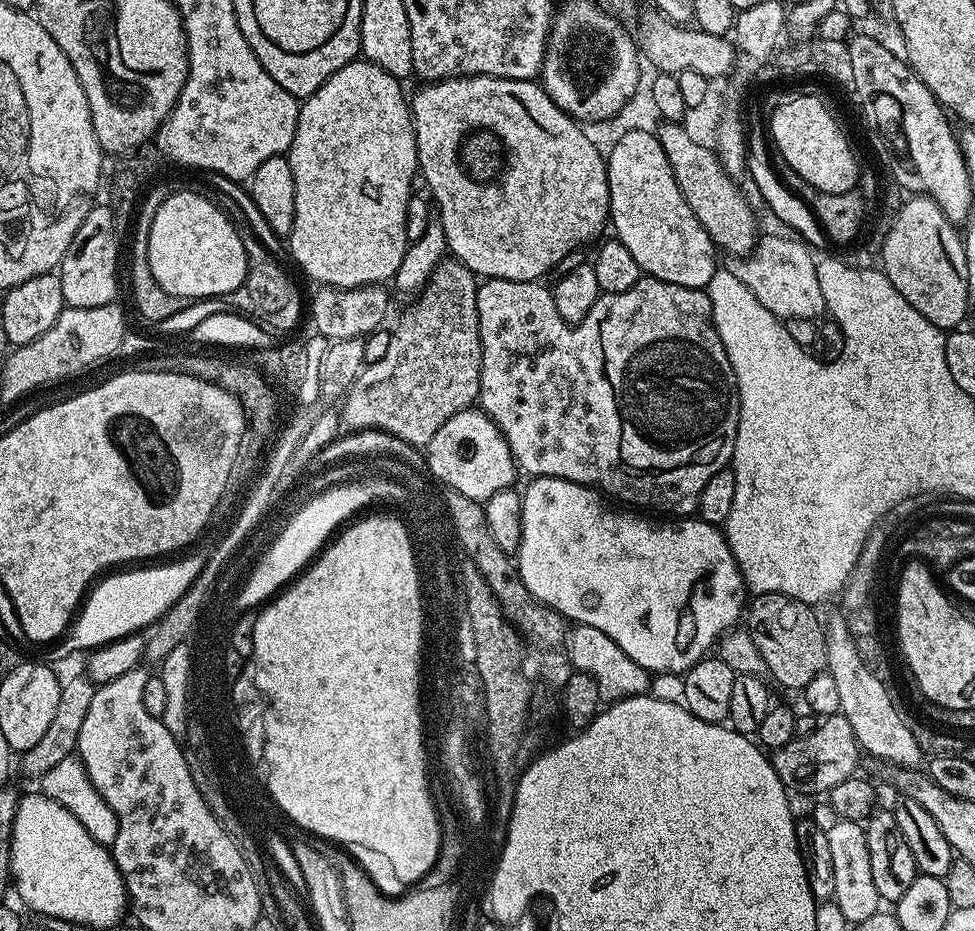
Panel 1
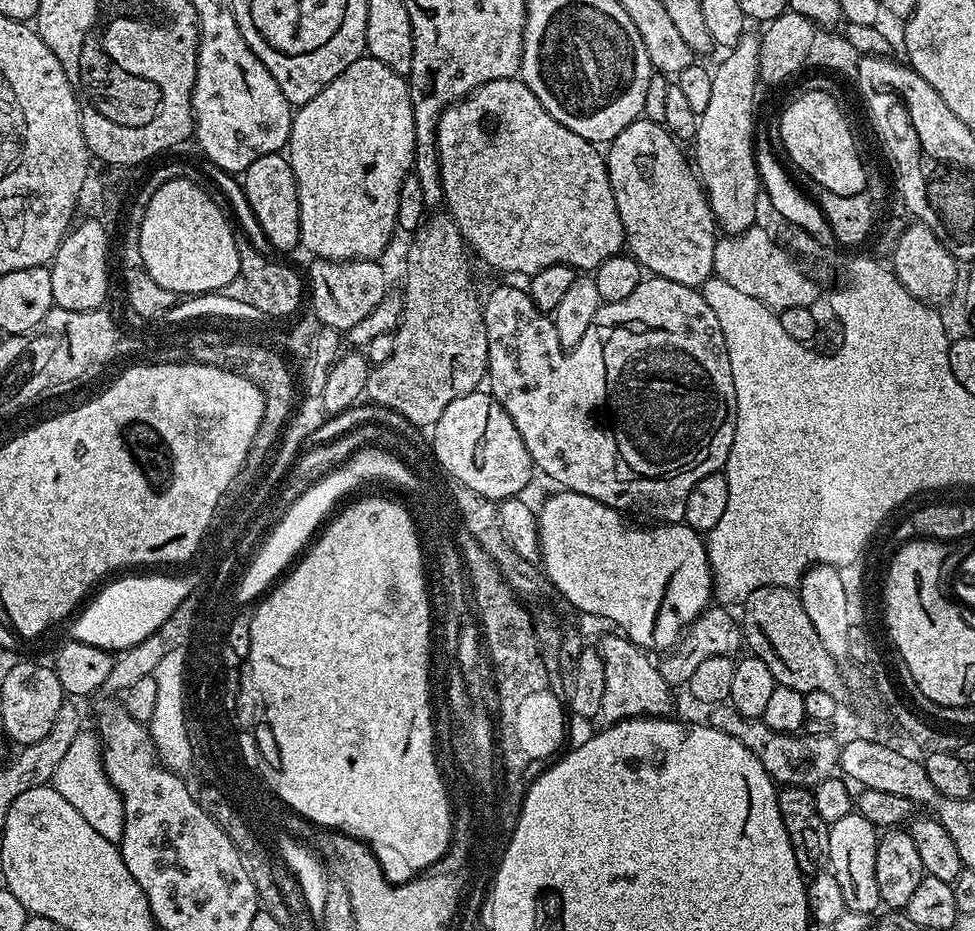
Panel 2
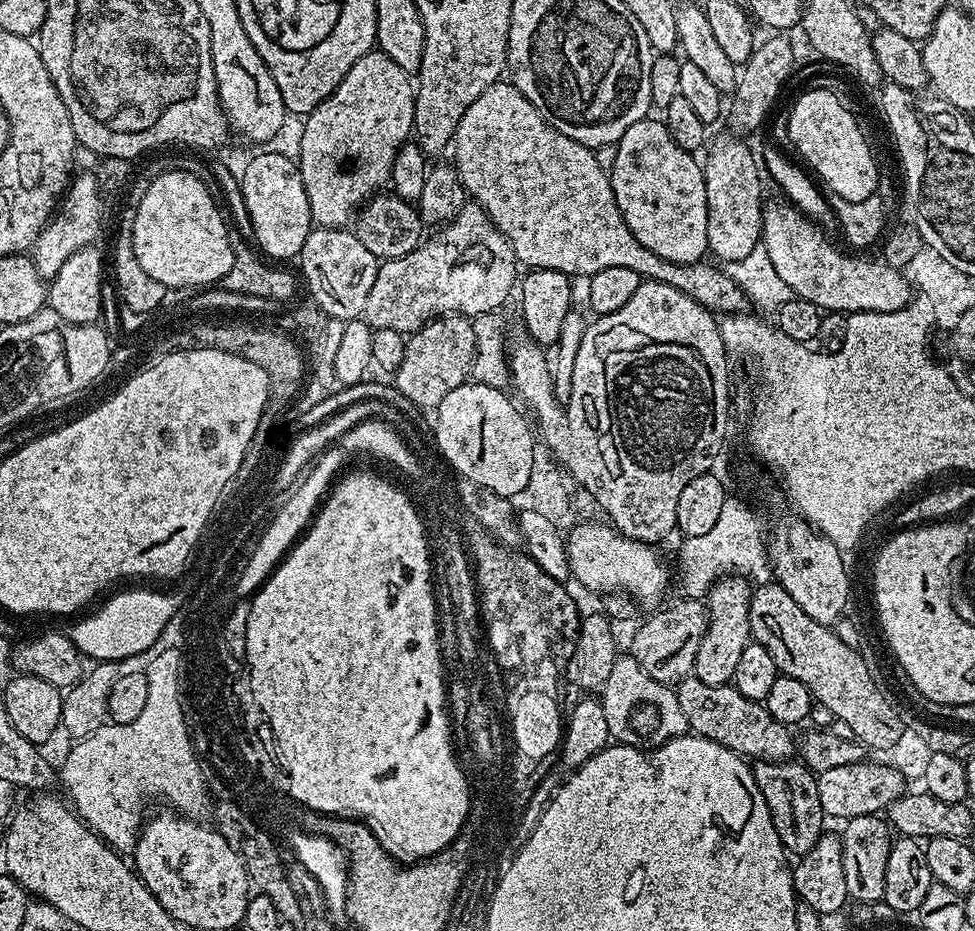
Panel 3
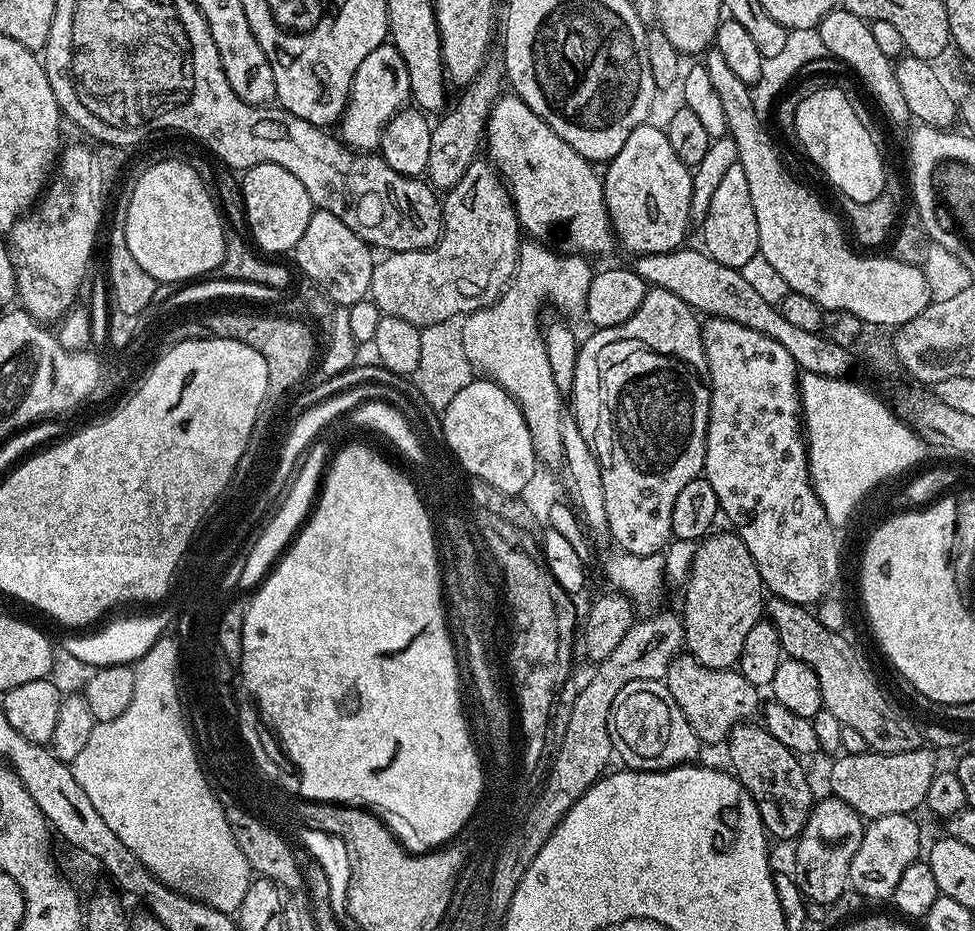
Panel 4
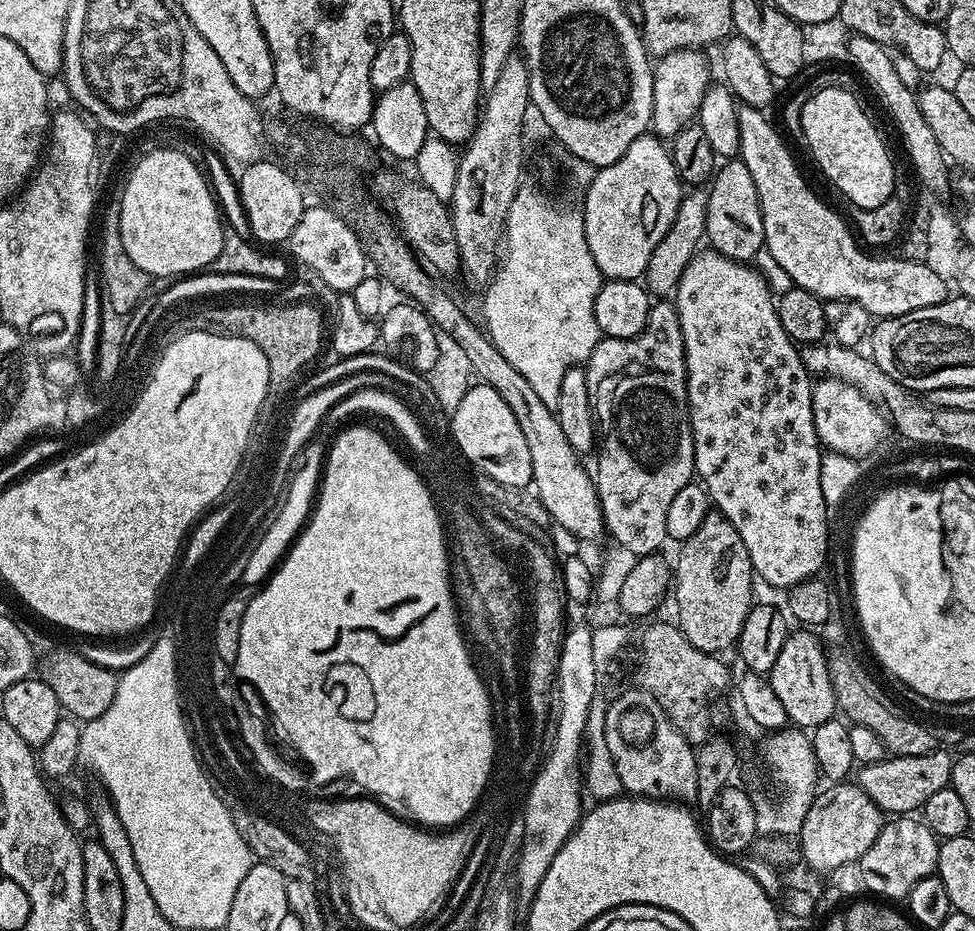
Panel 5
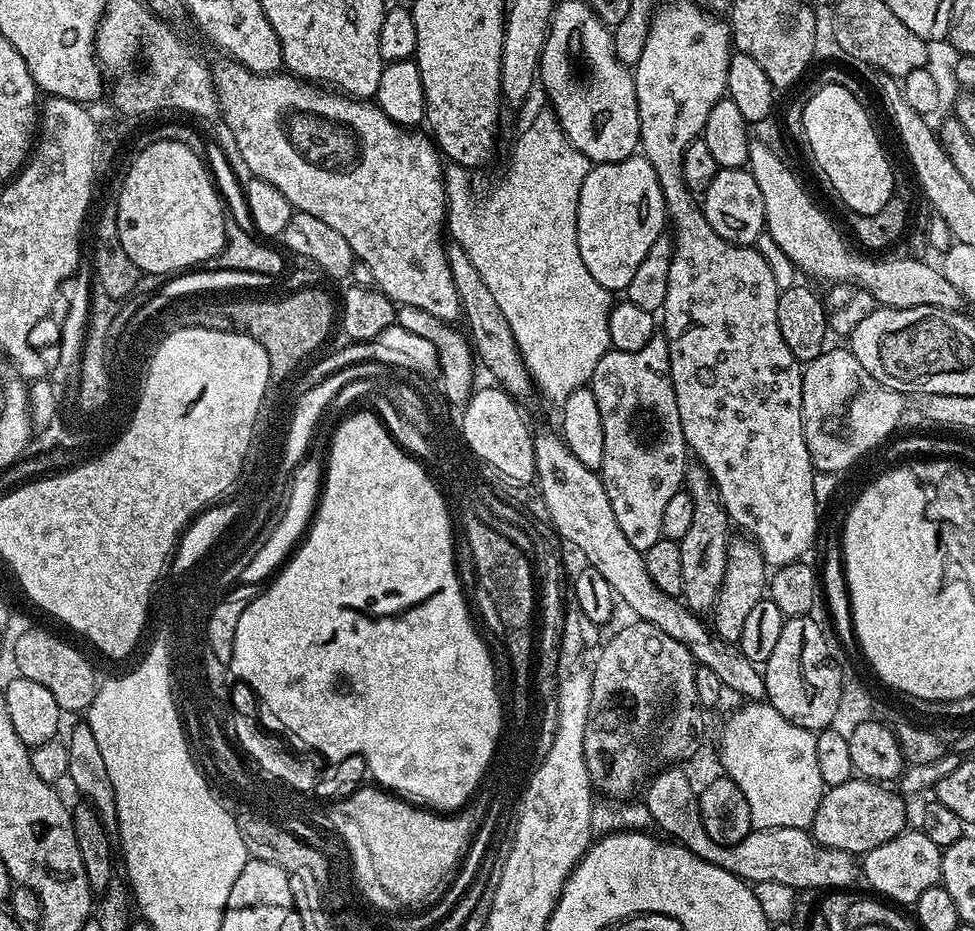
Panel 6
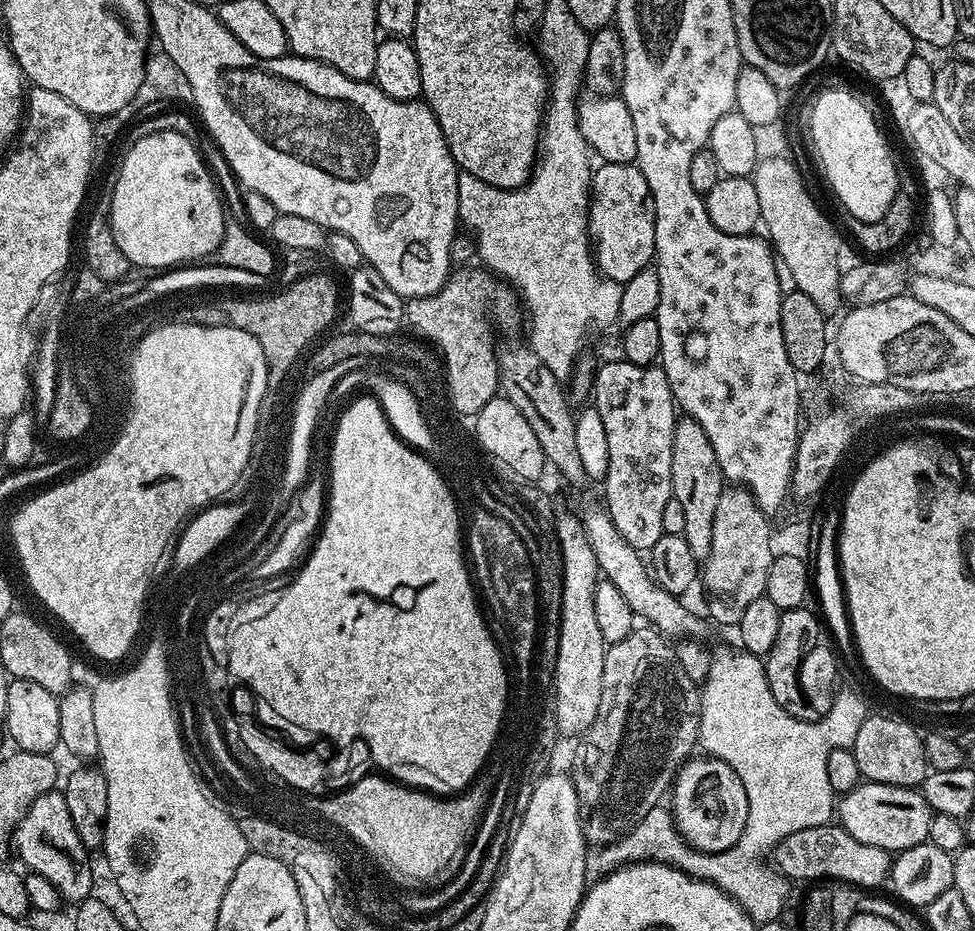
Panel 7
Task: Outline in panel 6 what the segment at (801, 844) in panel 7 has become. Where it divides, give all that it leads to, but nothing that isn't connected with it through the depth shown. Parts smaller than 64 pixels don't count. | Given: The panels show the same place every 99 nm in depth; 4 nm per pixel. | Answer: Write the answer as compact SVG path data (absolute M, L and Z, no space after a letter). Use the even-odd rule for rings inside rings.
M668 766L662 773L659 772L647 783L645 787L646 796L644 803L650 810L651 818L655 827L664 830L663 835L679 842L685 848L689 848L698 858L734 874L740 880L746 880L753 885L762 882L782 882L782 886L790 886L797 890L801 888L814 888L817 890L844 890L858 880L858 860L851 852L834 850L825 844L819 844L812 837L811 831L803 828L758 828L748 833L746 838L742 838L734 845L716 844L710 834L706 834L706 826L702 826L702 814L700 813L700 801L692 792L692 784L688 781L688 776L683 772L683 767Z

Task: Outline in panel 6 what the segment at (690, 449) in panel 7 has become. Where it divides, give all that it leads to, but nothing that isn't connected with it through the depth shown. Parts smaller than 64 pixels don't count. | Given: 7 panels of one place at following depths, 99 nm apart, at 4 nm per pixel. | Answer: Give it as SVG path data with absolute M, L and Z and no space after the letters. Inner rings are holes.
M689 467L684 473L683 487L690 498L694 498L694 518L690 530L686 530L686 538L678 541L682 554L682 600L691 611L704 614L713 607L726 574L730 521L726 506L718 494L718 486L704 467Z

